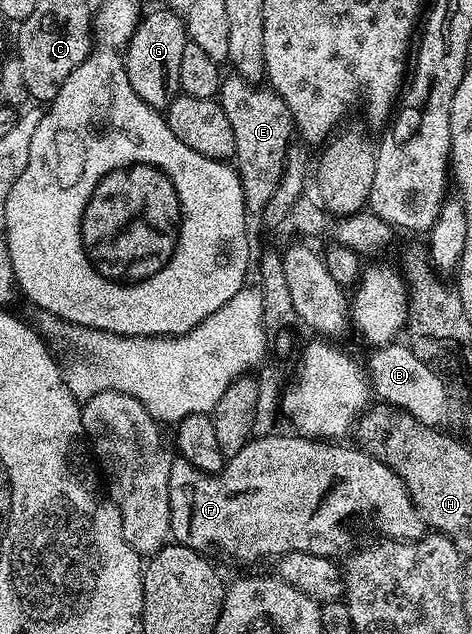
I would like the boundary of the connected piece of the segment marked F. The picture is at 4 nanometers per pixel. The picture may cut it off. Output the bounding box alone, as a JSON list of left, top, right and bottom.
[169,431,425,565]

